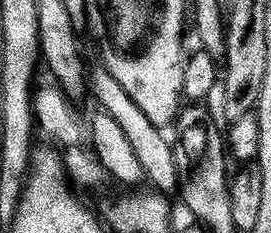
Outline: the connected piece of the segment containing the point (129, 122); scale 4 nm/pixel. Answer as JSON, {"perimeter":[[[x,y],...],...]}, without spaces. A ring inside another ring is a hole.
{"perimeter":[[[96,62],[96,65],[89,67],[86,72],[87,87],[90,92],[96,95],[96,100],[101,104],[103,111],[118,126],[122,126],[122,134],[126,134],[126,139],[130,142],[131,148],[134,149],[134,155],[138,157],[138,162],[142,165],[144,179],[155,191],[163,194],[172,194],[179,189],[178,170],[176,169],[176,153],[170,140],[163,136],[161,125],[150,122],[142,110],[138,110],[134,98],[122,90],[122,82],[110,74],[110,70],[104,67],[103,63]],[[152,183],[152,184],[151,184]]]}

